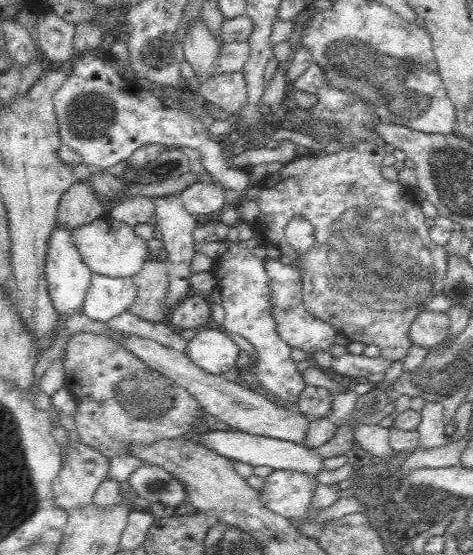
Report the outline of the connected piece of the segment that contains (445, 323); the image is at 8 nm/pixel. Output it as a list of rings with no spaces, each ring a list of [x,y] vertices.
[[[425,309],[412,322],[409,331],[410,341],[416,346],[430,349],[446,339],[449,327],[450,318],[448,313]]]

